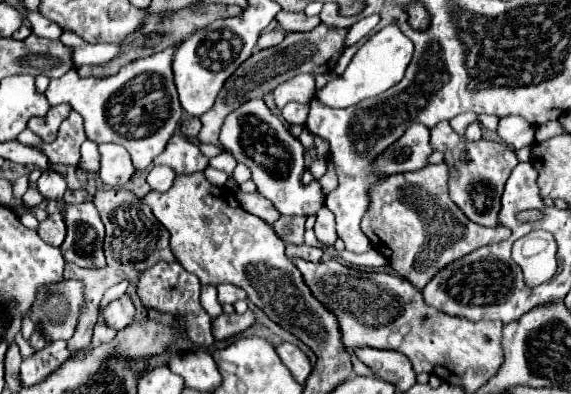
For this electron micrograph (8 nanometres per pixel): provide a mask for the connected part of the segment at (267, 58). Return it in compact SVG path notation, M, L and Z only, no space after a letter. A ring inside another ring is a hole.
M318 24L316 30L310 30L310 32L292 32L292 34L286 34L286 38L282 40L282 44L274 46L274 48L266 48L266 50L258 50L254 52L230 78L228 82L224 84L224 90L222 94L218 96L214 108L204 114L200 120L202 120L202 130L198 134L198 140L202 144L216 144L218 148L226 150L220 140L218 140L218 134L220 134L220 126L224 122L224 118L236 110L240 104L244 104L246 100L252 100L252 98L262 98L264 94L272 92L276 86L280 86L282 82L290 80L292 76L296 74L302 74L302 72L308 72L308 74L326 74L330 70L334 70L338 58L342 56L344 48L346 48L346 34L348 34L348 28L332 28L332 26L326 26L326 24Z

